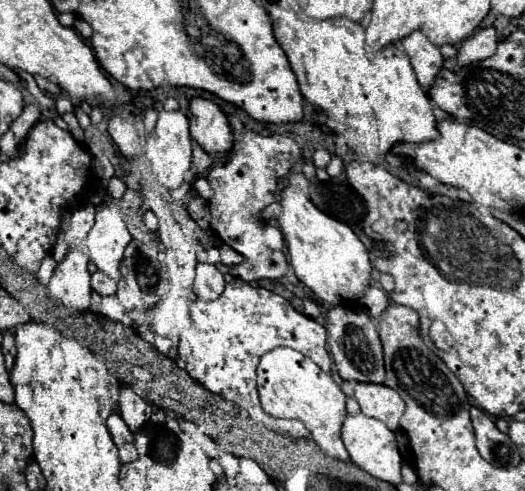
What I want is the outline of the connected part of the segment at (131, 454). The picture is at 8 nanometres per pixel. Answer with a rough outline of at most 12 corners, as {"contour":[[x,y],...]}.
{"contour":[[120,441],[120,463],[134,461],[136,449],[130,447],[132,441]]}

